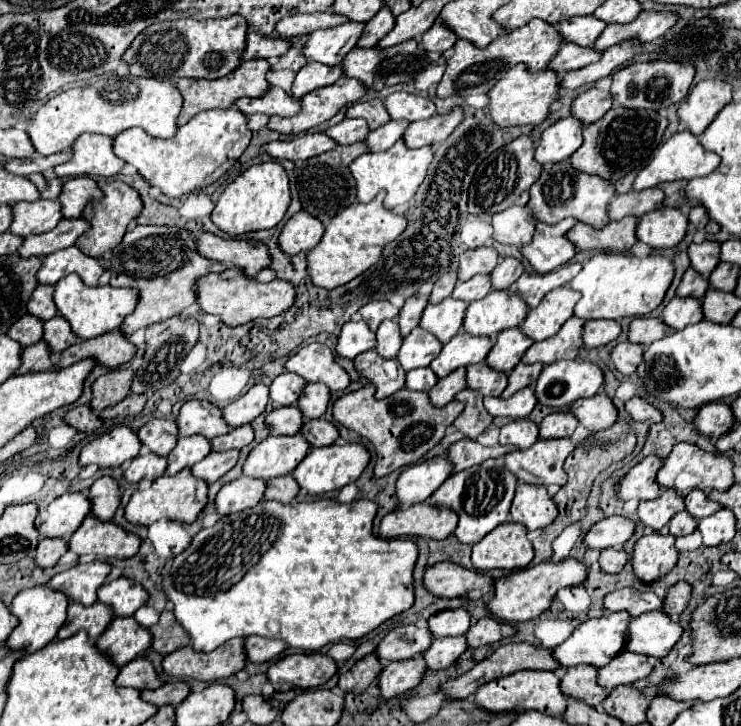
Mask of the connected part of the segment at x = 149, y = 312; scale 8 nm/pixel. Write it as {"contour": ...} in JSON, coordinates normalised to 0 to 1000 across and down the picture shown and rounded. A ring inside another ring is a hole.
{"contour":[[[178,310],[162,337],[151,343],[148,357],[148,393],[151,395],[175,395],[186,401],[186,420],[178,434],[173,434],[162,456],[175,464],[181,456],[224,442],[240,434],[246,426],[265,415],[262,390],[267,382],[281,373],[302,373],[302,362],[283,362],[265,346],[262,321],[251,315],[227,315],[211,310]]]}

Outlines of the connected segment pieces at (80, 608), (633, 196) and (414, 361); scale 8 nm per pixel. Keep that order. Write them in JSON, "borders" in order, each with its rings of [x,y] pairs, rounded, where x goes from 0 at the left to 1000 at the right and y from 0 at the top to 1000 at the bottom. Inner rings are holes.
{"borders":[[[[94,831],[92,836],[92,853],[78,869],[78,880],[92,880],[108,866],[113,866],[121,880],[132,880],[148,855],[154,853],[154,842],[148,842],[148,833],[143,831],[127,831],[121,836],[108,831]]],[[[880,258],[872,263],[850,263],[850,266],[842,266],[826,274],[821,285],[821,299],[826,304],[834,304],[848,296],[866,299],[888,288],[893,280],[896,280],[896,263],[891,258]]],[[[561,450],[543,472],[543,481],[537,486],[537,497],[545,506],[545,511],[556,511],[564,506],[580,503],[586,492],[591,492],[596,481],[596,472],[578,459],[570,450]]]]}

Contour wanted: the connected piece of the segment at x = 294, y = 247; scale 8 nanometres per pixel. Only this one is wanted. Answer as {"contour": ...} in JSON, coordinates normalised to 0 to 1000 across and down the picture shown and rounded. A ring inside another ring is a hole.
{"contour":[[[405,291],[394,296],[381,313],[375,326],[375,340],[381,348],[391,354],[405,346],[418,346],[421,340],[429,337],[435,318],[437,318],[437,310],[426,299],[416,296],[413,291]]]}

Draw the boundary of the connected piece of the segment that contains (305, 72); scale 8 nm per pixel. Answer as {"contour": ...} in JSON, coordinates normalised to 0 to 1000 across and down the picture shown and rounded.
{"contour":[[[413,87],[399,101],[394,123],[391,123],[391,131],[405,136],[405,134],[410,134],[413,128],[418,128],[424,123],[432,123],[432,120],[453,114],[459,106],[462,106],[462,92],[459,90],[443,92],[443,90],[435,90],[435,87]]]}

